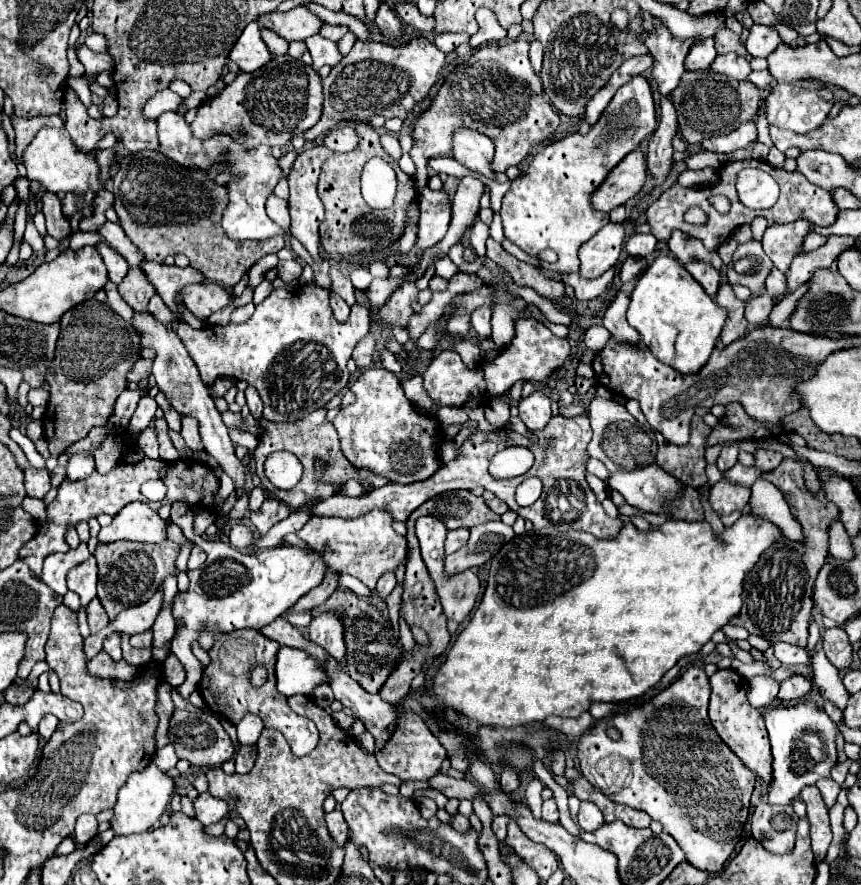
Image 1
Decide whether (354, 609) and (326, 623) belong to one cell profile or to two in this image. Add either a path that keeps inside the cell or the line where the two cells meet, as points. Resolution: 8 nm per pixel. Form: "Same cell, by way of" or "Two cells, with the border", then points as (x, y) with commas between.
Two cells, with the border (312, 617), (320, 616), (321, 614), (323, 614), (323, 612), (336, 609), (336, 607), (344, 607), (344, 639), (346, 642), (346, 656), (344, 661)

